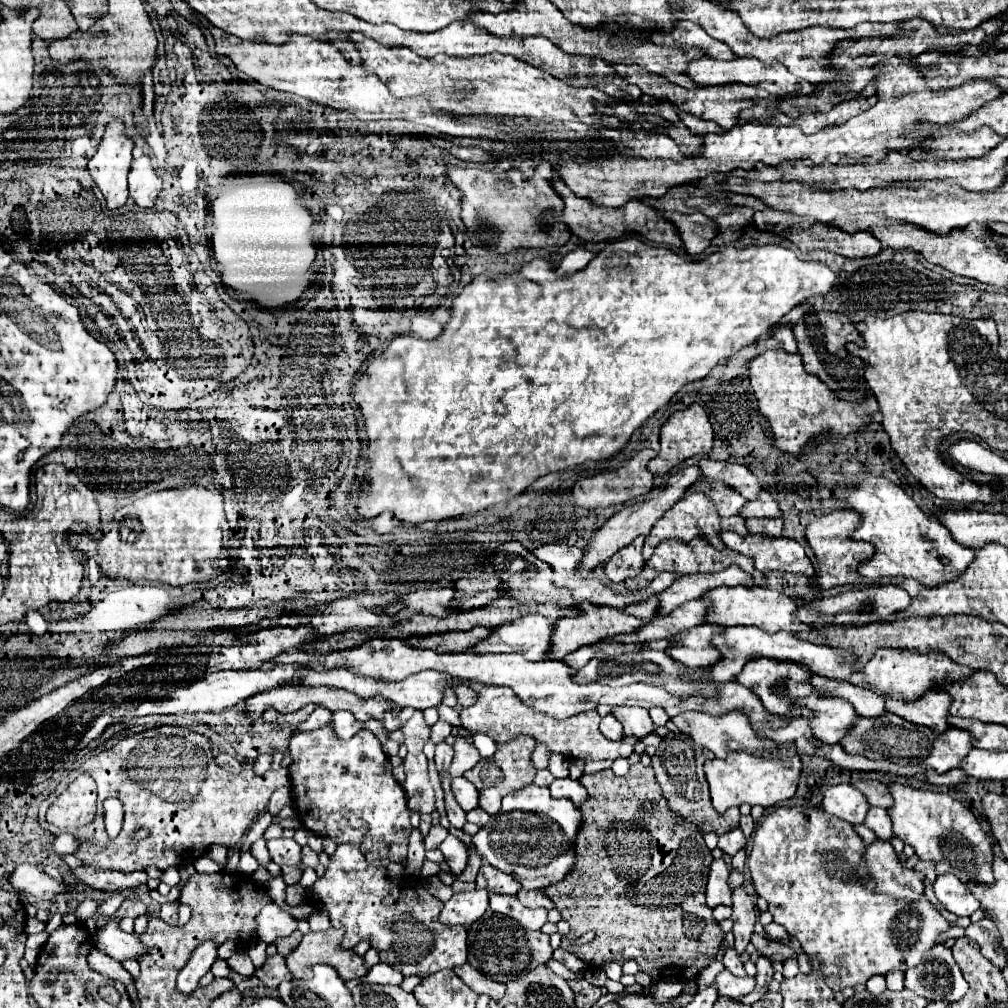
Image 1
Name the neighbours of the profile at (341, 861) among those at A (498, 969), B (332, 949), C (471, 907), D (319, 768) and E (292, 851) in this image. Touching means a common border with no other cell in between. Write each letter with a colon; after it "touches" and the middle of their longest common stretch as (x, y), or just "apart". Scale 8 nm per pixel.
A: touches (467, 944)
B: touches (342, 938)
C: touches (448, 924)
D: touches (362, 854)
E: apart

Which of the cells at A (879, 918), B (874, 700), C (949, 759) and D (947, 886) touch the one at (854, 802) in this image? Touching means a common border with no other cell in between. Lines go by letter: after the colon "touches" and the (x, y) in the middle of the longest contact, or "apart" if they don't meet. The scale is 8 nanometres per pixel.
A: touches (837, 816)
B: apart
C: apart
D: apart

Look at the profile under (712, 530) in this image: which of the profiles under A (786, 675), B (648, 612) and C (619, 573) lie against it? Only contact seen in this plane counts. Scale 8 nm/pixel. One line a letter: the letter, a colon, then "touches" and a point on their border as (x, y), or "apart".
A: apart
B: apart
C: touches (642, 550)

